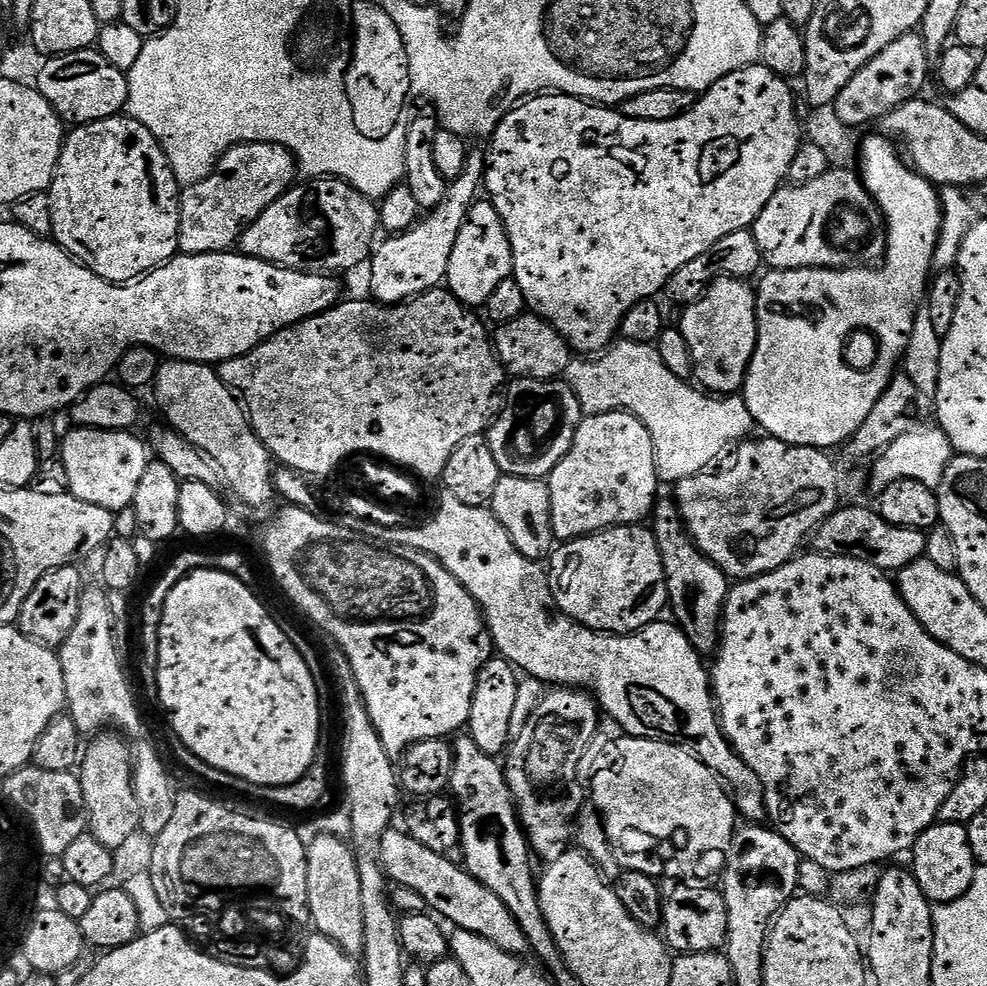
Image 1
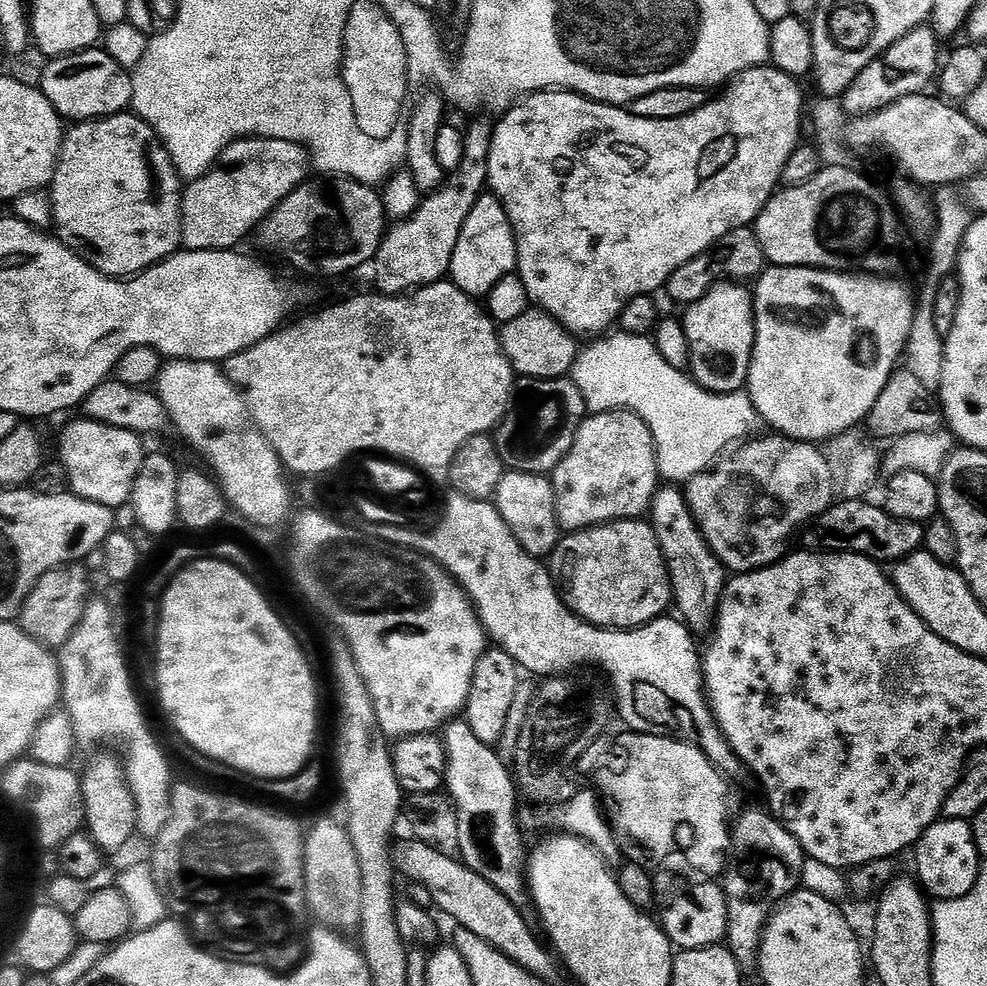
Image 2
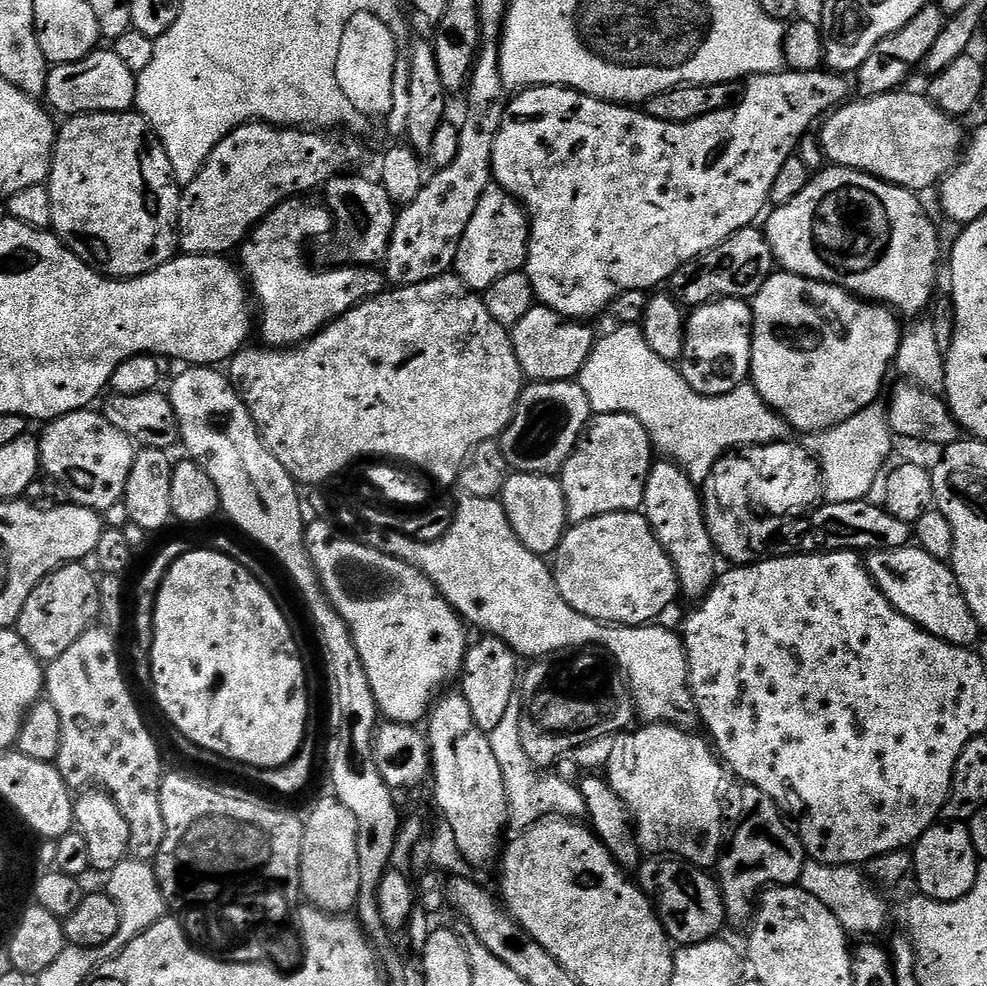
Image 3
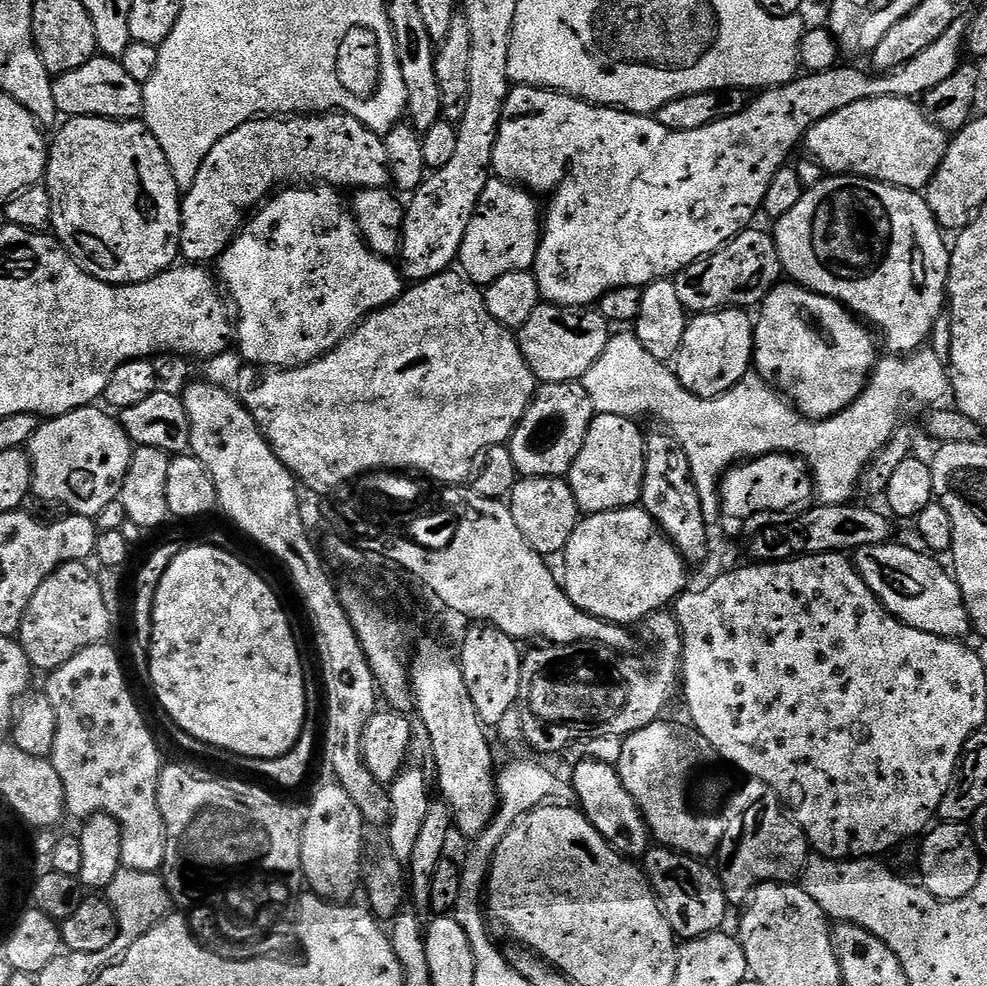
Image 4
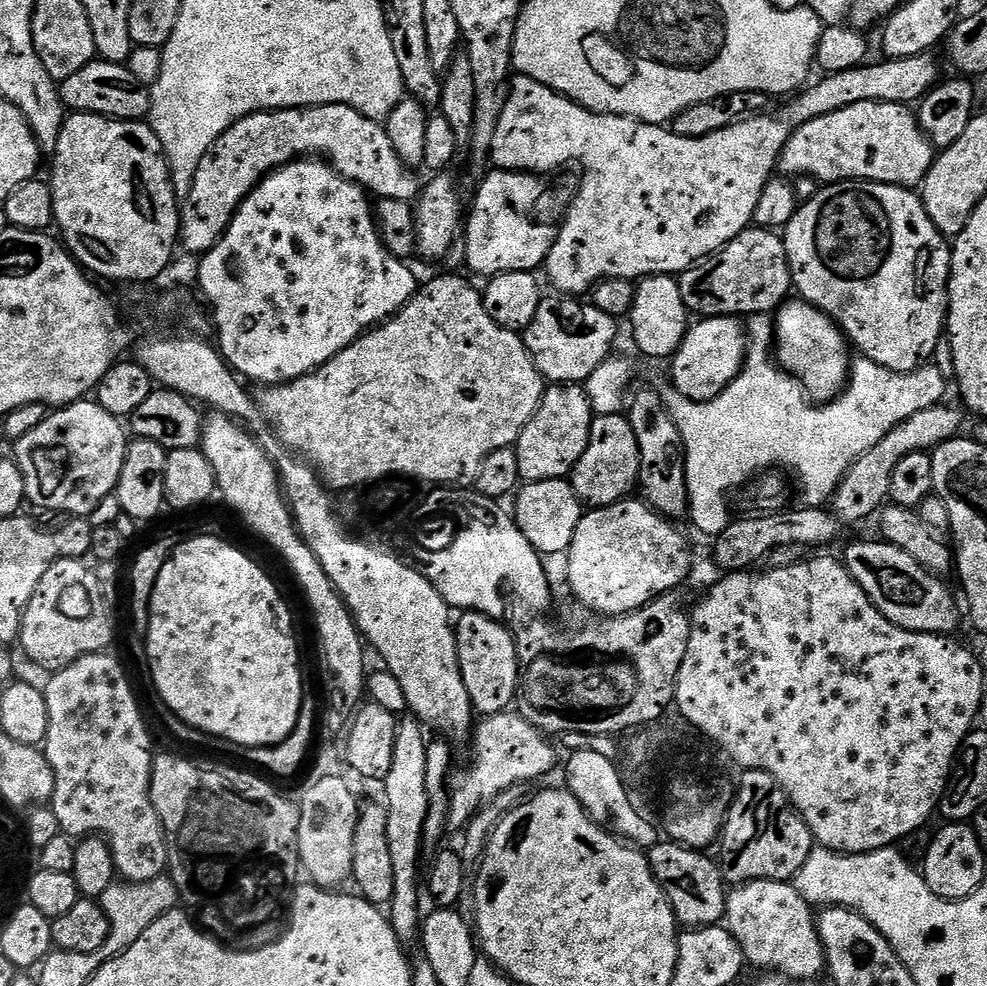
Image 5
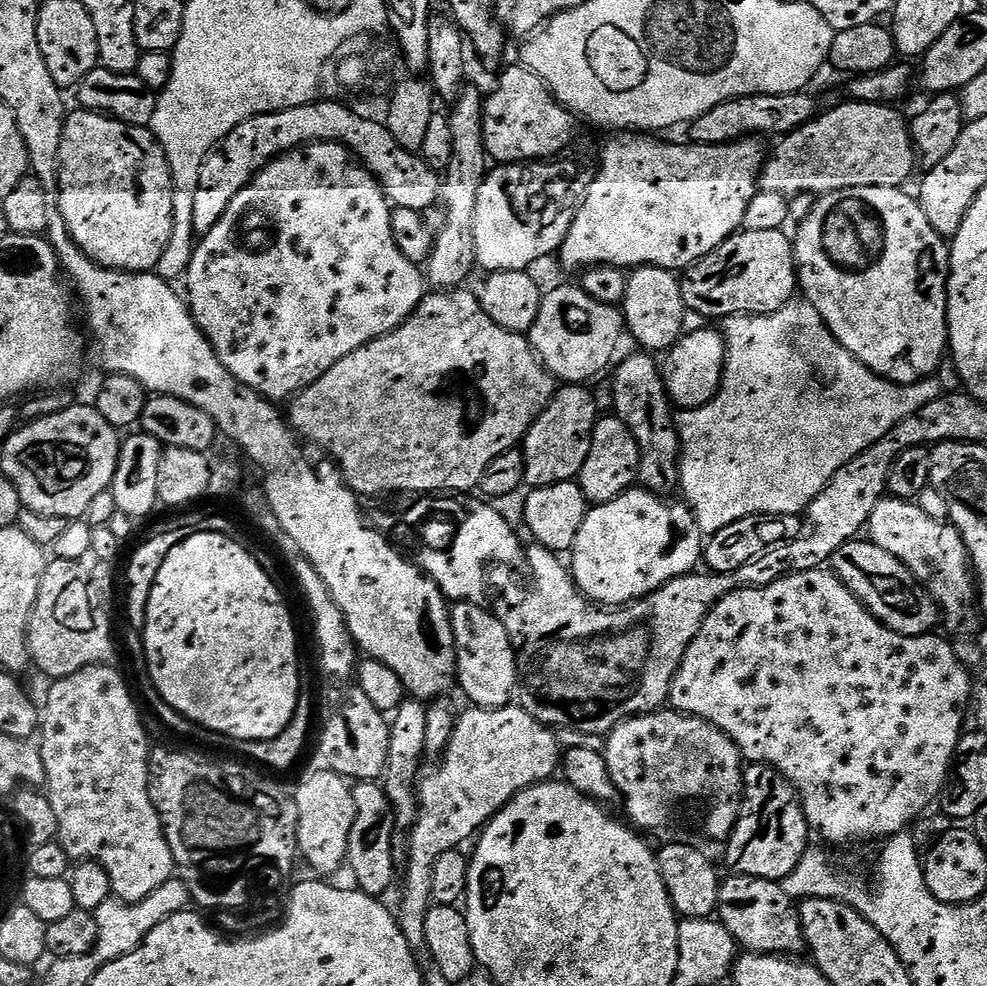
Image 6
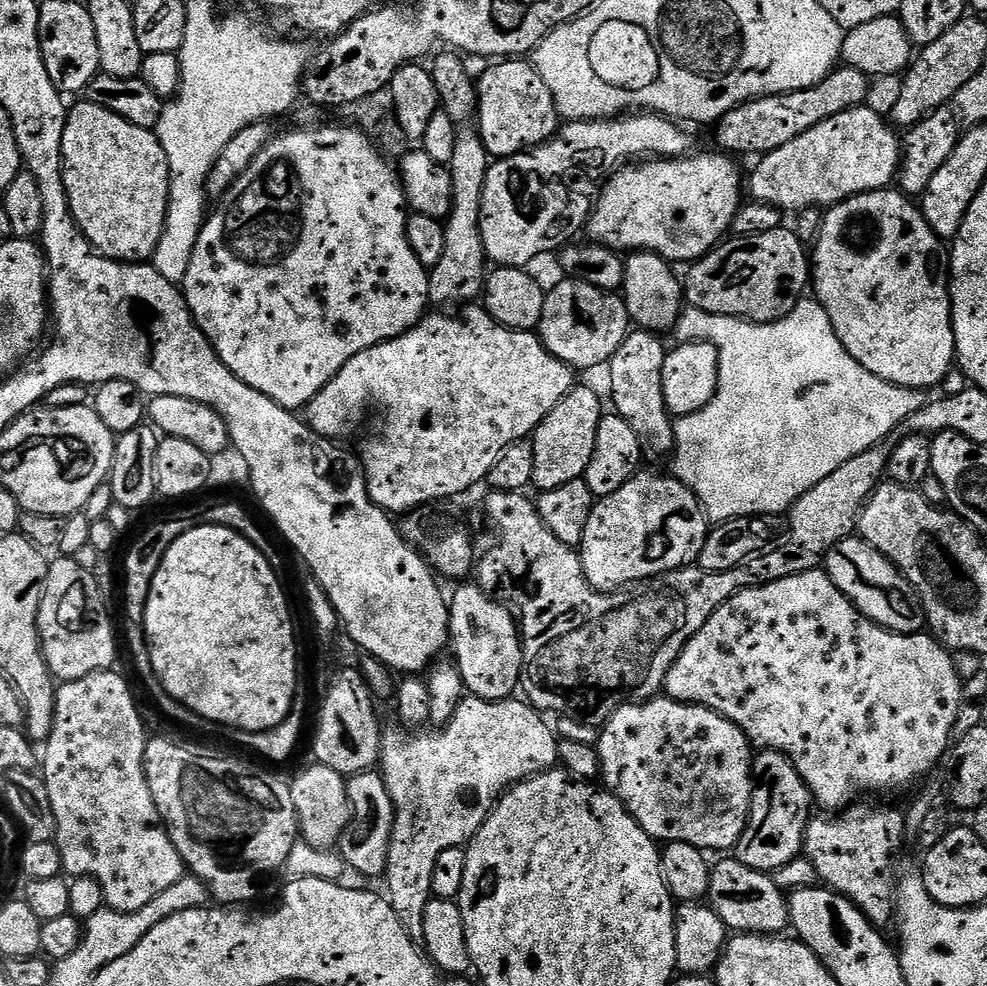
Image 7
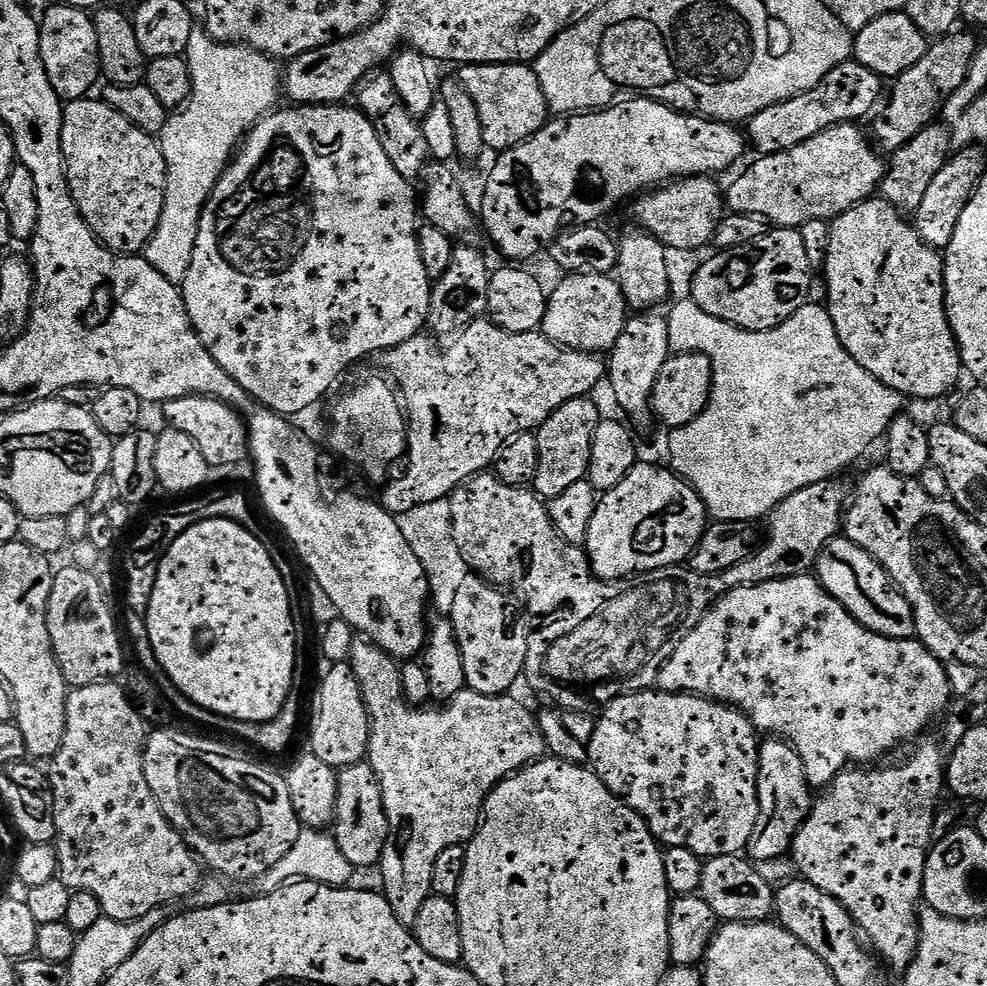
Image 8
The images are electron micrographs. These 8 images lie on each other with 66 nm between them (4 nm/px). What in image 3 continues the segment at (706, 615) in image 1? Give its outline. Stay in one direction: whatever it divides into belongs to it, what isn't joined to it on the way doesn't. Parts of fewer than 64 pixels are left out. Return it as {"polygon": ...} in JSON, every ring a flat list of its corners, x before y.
{"polygon":[[660,458,653,463,646,478,642,515,654,538,658,538,658,546,666,550,674,566,674,574,680,583,680,596,692,600,691,602,703,600,716,584,718,553,704,517,701,489,675,460]]}

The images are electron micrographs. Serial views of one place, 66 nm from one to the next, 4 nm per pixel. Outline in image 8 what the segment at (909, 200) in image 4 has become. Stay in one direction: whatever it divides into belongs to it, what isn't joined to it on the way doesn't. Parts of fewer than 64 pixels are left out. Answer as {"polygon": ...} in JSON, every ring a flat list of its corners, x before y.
{"polygon":[[873,198,863,200,861,204,855,204,850,210,846,210,831,221,829,248,822,267,824,280,828,283,826,307,834,326,838,330,838,338,842,342,842,346,846,346,850,358,854,358,854,362,858,362,858,366,862,366,867,372,874,374,874,378,878,378,878,382,890,386,905,398,913,396,916,400,936,400,939,396,946,395,959,382,960,376,962,377,960,348,956,344,956,335,952,332,952,327,948,321,948,311,944,305,944,257,916,233,915,227,909,221,907,224,904,220,907,219,893,204,888,203,883,198]]}

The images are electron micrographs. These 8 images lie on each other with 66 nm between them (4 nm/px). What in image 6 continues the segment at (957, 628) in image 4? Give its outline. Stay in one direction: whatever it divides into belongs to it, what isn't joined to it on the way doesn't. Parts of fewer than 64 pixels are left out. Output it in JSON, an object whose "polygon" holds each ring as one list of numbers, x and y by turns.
{"polygon":[[857,538,844,544,832,555,831,571,856,595,865,608,877,616,890,630,907,636,927,636,942,620,940,607,930,593,910,574,910,570,894,554,886,554,871,539]]}

